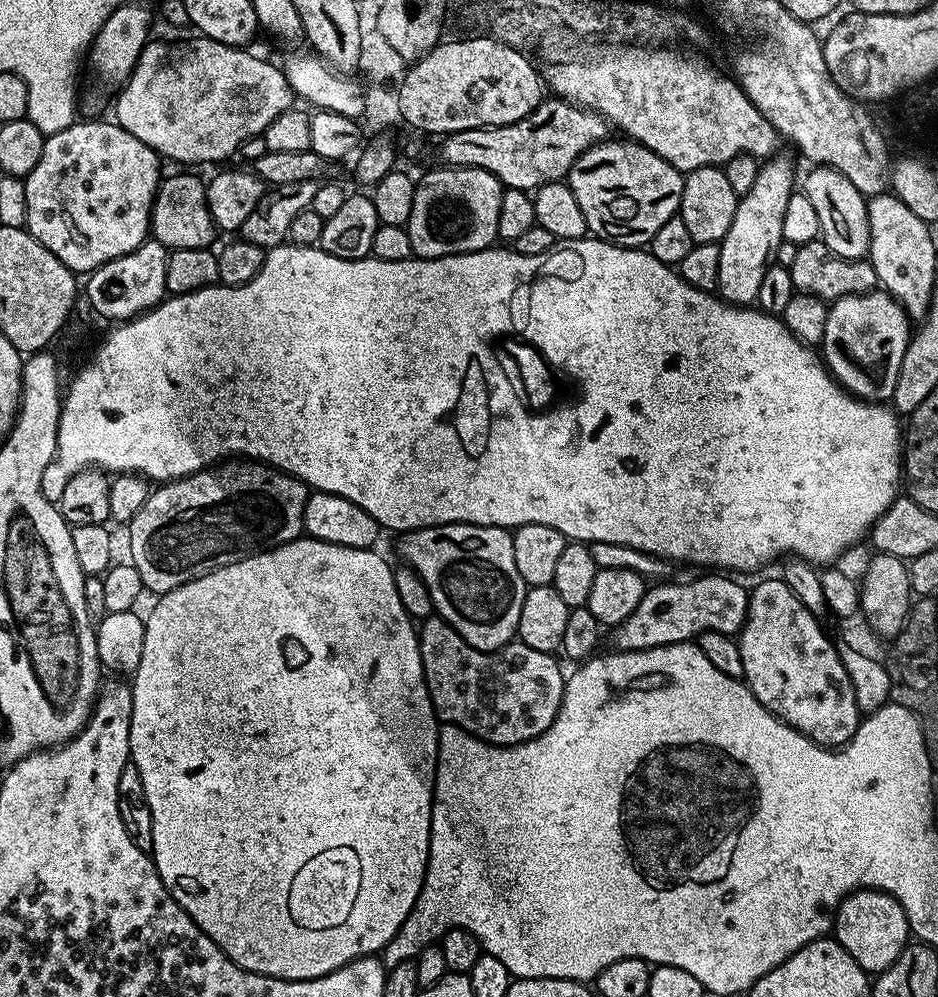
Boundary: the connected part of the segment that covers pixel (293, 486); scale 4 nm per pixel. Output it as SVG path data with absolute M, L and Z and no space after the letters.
M232 458L180 480L161 483L149 491L142 510L126 525L130 562L138 574L142 574L142 582L149 593L169 592L222 566L301 539L309 495L308 485L297 476L247 458Z

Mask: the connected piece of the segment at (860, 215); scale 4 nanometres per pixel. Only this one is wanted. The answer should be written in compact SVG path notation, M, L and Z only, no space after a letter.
M812 166L802 176L802 191L818 213L819 239L823 240L834 254L847 260L863 260L868 255L870 246L870 222L868 221L868 200L838 170L823 166Z

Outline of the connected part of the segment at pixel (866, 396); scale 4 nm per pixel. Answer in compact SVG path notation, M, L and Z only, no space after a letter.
M883 290L850 294L831 301L822 345L824 367L844 391L860 400L891 401L910 339L908 323L910 317L904 307Z

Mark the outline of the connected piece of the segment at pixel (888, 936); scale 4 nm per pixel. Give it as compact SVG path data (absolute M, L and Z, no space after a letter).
M861 888L850 893L838 906L834 939L848 951L850 958L854 958L854 962L858 962L858 966L862 966L864 972L879 974L887 970L896 961L898 954L902 954L902 950L908 947L910 929L902 906L889 892L878 892L875 888Z

